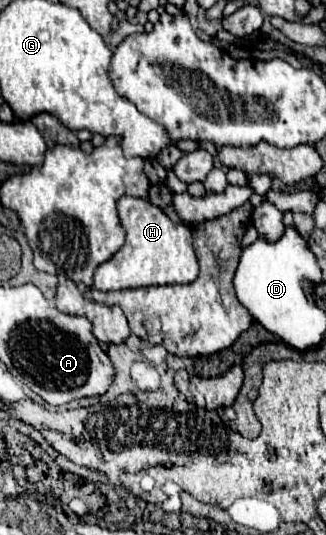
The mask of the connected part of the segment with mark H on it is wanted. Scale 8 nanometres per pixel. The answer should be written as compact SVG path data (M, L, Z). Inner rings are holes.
M122 196L118 200L118 214L122 228L126 230L126 244L116 252L112 260L96 268L96 290L106 292L156 284L188 284L198 278L198 262L192 250L190 226L172 222L158 206L134 196Z

